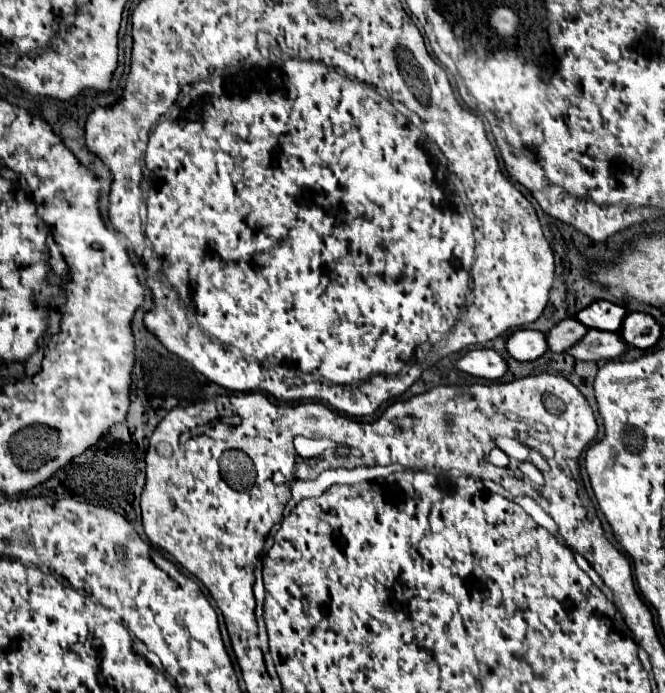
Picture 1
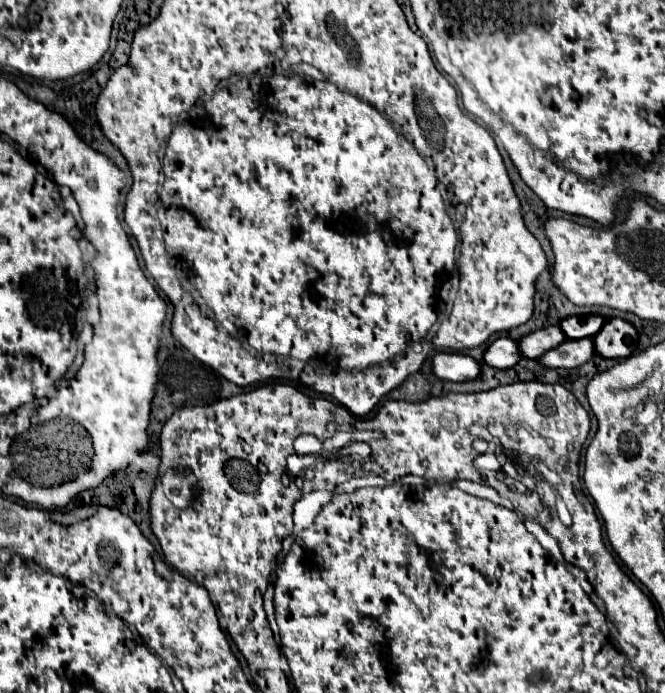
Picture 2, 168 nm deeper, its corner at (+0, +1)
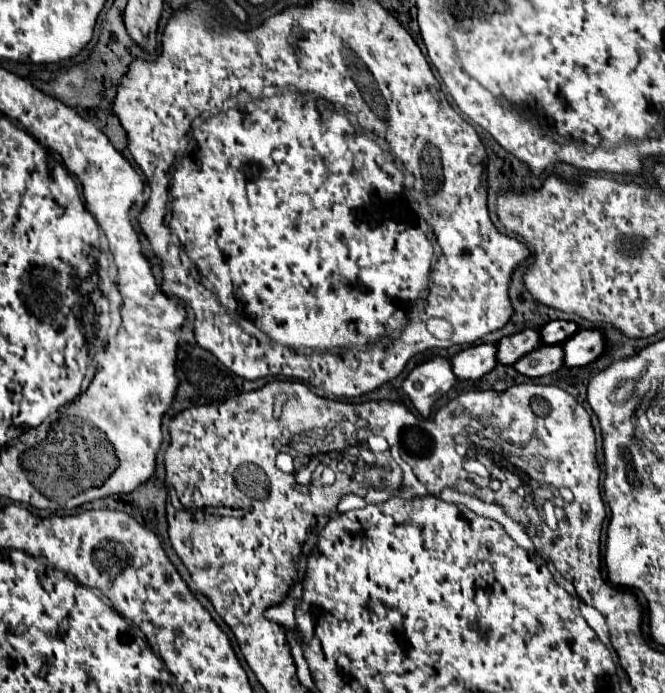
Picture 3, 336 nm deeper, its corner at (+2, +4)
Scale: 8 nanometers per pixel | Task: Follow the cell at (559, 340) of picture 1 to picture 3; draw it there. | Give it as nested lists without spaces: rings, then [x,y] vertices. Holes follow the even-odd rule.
[[[522,330],[518,334],[506,336],[496,344],[496,360],[498,364],[512,366],[518,358],[528,354],[530,350],[540,346],[540,336],[536,330]]]

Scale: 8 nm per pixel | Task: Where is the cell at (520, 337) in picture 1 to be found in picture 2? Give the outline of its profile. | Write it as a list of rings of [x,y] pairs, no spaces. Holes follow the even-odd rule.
[[[500,337],[496,339],[484,353],[484,361],[496,369],[508,369],[514,367],[522,359],[520,345],[518,341],[510,337]]]

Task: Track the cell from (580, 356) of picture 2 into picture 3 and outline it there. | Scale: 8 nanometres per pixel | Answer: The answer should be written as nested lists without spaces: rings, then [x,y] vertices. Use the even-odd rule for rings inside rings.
[[[554,344],[554,346],[540,346],[538,350],[532,350],[530,354],[522,356],[514,364],[514,370],[528,378],[540,378],[556,372],[560,366],[562,366],[562,348]]]

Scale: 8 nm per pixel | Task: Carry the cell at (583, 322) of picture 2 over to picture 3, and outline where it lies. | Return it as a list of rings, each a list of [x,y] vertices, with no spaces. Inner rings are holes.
[[[554,320],[548,322],[540,328],[540,342],[542,344],[560,344],[566,338],[570,338],[570,334],[576,332],[576,324],[574,322],[564,322],[564,320]]]

